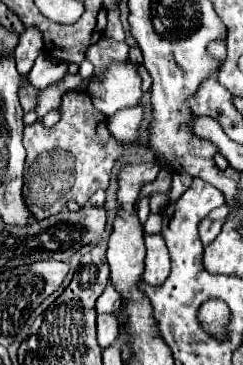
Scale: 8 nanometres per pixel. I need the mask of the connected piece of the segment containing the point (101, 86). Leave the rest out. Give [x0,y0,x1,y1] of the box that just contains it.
[87,63,143,117]

